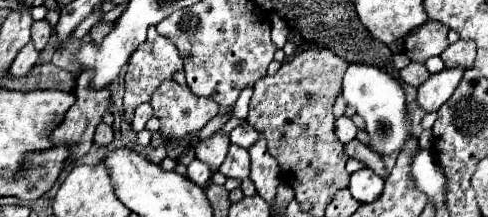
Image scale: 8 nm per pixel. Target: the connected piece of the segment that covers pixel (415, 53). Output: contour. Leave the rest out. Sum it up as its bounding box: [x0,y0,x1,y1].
[405,20,449,62]

